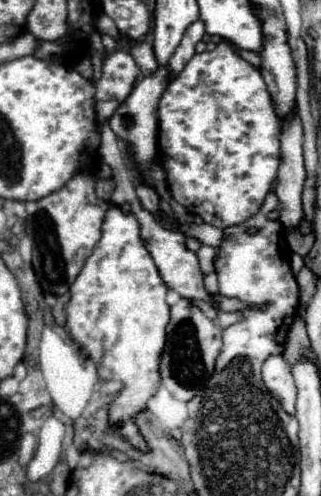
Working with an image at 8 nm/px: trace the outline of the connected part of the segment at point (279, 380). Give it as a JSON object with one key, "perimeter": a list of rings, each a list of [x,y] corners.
{"perimeter":[[[271,355],[263,363],[263,383],[269,389],[269,393],[281,403],[281,407],[295,415],[295,383],[291,375],[291,365],[285,363],[283,355]]]}

